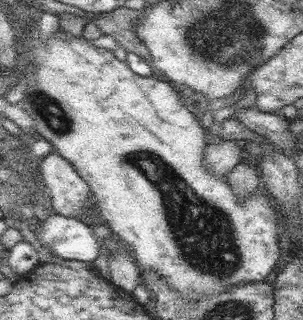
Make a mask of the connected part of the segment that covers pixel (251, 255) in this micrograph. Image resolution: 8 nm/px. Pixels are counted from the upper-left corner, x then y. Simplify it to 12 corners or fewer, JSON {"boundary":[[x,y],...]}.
{"boundary":[[18,21],[26,114],[141,271],[266,279],[285,215],[170,81]]}

